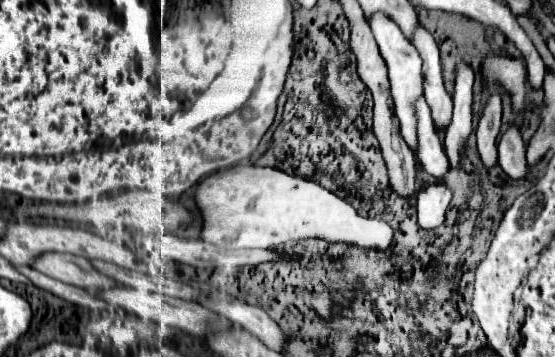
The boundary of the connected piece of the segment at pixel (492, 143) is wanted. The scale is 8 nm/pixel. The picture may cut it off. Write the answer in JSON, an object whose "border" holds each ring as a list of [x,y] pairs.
{"border":[[[494,92],[482,110],[482,116],[476,126],[476,138],[478,138],[478,152],[482,156],[484,166],[494,166],[498,160],[496,152],[496,138],[500,132],[500,118],[502,118],[502,102],[500,94]]]}

